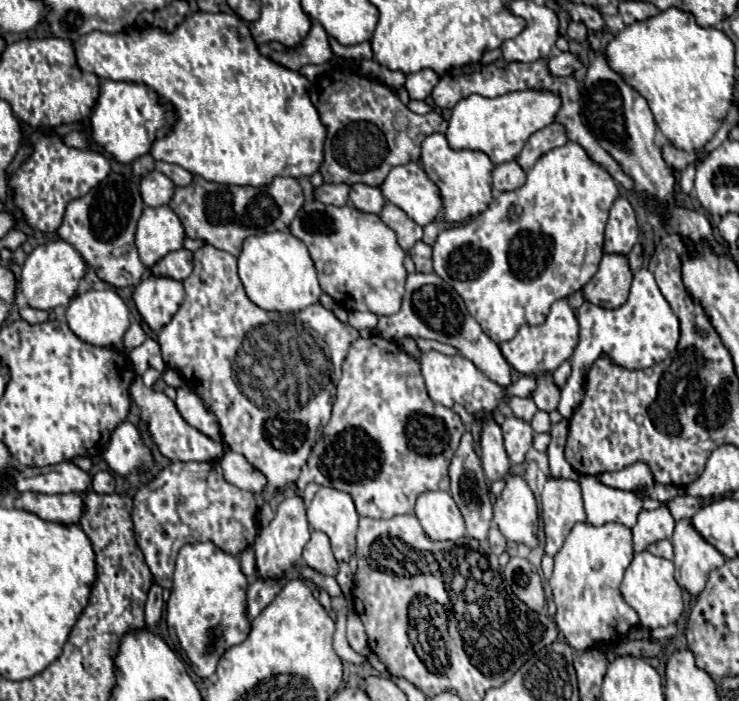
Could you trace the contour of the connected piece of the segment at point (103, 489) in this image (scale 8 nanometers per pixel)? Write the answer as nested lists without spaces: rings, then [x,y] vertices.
[[[98,471],[92,479],[96,493],[114,493],[114,477],[108,471]]]

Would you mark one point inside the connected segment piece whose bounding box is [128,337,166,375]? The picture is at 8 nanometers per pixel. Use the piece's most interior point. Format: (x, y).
(146, 355)

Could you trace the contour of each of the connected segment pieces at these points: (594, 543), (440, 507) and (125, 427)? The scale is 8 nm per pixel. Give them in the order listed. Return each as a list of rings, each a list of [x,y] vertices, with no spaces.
[[[576,523],[572,533],[568,535],[564,547],[554,557],[554,573],[550,579],[554,603],[558,607],[554,619],[556,619],[558,629],[566,637],[568,645],[574,647],[576,651],[586,651],[594,645],[604,645],[604,643],[614,645],[624,639],[628,629],[632,629],[640,623],[638,613],[624,601],[624,597],[620,593],[622,575],[624,575],[628,563],[632,561],[632,557],[634,557],[632,531],[620,523],[604,523],[598,527],[594,527],[590,523]]]
[[[426,491],[416,501],[416,517],[432,541],[456,541],[464,537],[464,519],[446,491]]]
[[[122,421],[110,435],[108,447],[100,455],[116,475],[130,475],[132,471],[146,473],[154,467],[154,457],[144,445],[136,425]]]

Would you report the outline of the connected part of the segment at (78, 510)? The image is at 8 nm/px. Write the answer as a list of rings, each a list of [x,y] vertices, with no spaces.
[[[24,493],[16,497],[16,507],[36,513],[40,519],[58,525],[78,525],[80,515],[84,513],[84,501],[78,493],[68,495]]]

